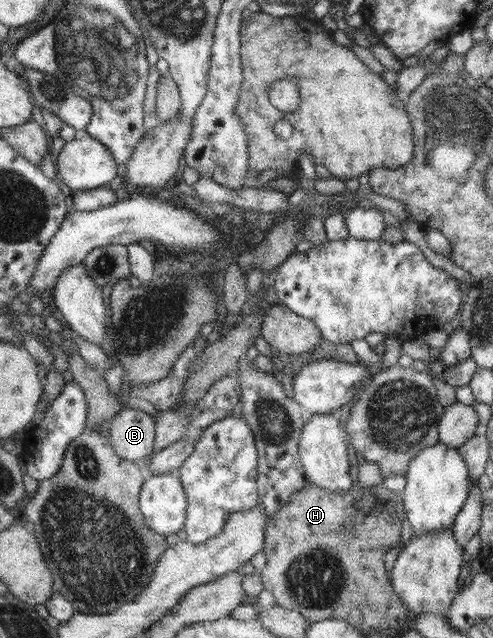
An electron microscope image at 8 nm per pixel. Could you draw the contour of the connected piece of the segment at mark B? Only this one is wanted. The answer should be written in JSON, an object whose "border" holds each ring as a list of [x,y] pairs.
{"border":[[[125,407],[110,421],[108,435],[120,456],[142,464],[153,452],[156,432],[154,416]]]}

